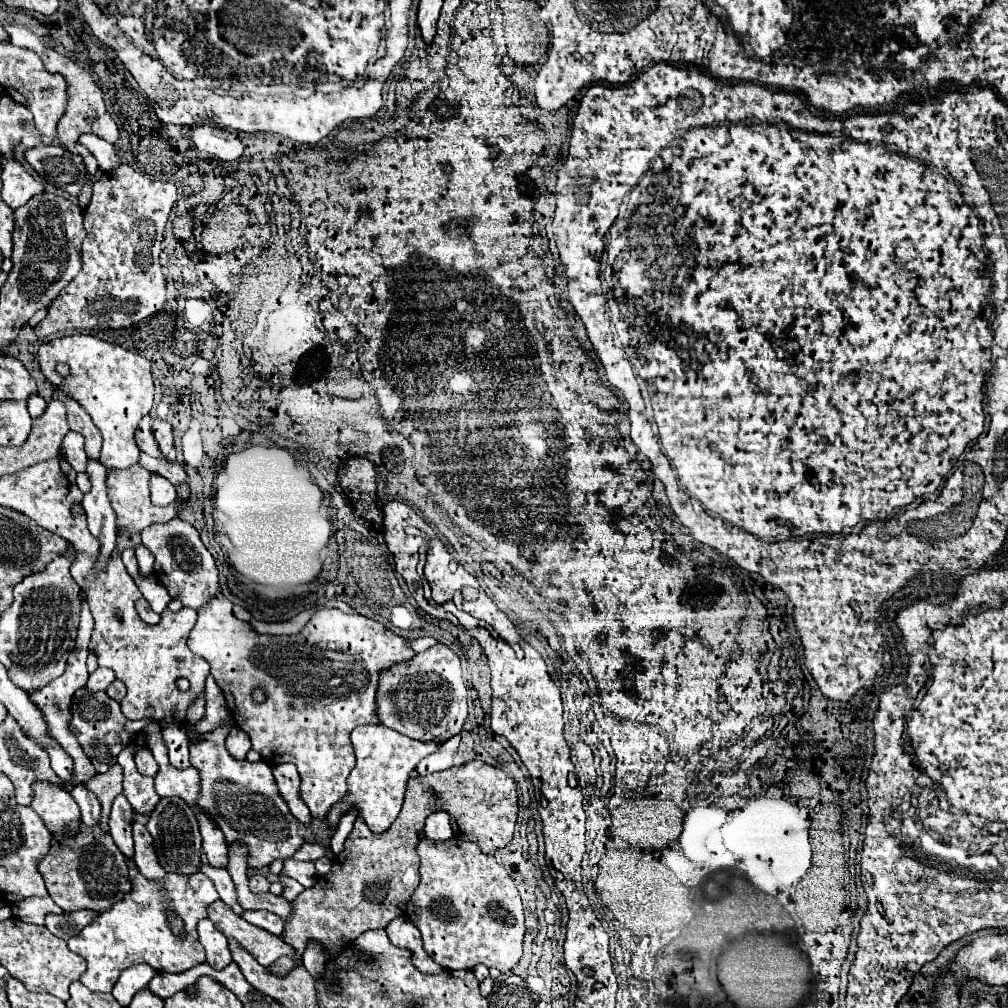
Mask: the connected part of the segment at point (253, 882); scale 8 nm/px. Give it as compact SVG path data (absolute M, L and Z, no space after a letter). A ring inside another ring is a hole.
M255 873L253 877L249 877L249 889L253 893L267 893L269 891L269 881L263 875Z

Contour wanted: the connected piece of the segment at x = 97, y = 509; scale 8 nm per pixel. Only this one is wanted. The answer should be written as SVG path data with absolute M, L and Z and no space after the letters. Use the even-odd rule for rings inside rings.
M89 461L87 473L91 477L91 491L83 497L83 509L87 513L89 531L93 537L101 543L101 557L99 565L107 565L107 559L115 551L115 539L117 539L117 523L115 523L115 511L107 499L107 487L105 477L107 471L99 461Z

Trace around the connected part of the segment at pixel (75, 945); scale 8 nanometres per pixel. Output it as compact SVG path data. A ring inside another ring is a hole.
M141 873L133 879L133 889L111 909L99 913L79 935L67 941L69 949L83 955L87 971L81 981L91 991L111 991L123 969L137 963L147 963L155 971L183 973L199 963L205 963L205 949L197 937L197 923L207 919L207 907L219 899L219 893L209 877L195 873L191 877L167 875L163 881L147 881ZM169 913L183 919L185 935L175 935L169 927Z

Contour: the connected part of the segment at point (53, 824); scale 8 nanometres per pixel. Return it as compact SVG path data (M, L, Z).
M45 781L35 783L33 791L35 791L35 799L31 807L39 813L39 817L45 821L51 833L55 831L75 833L79 829L79 821L81 821L79 805L75 803L69 791L61 789L59 785L49 785Z

